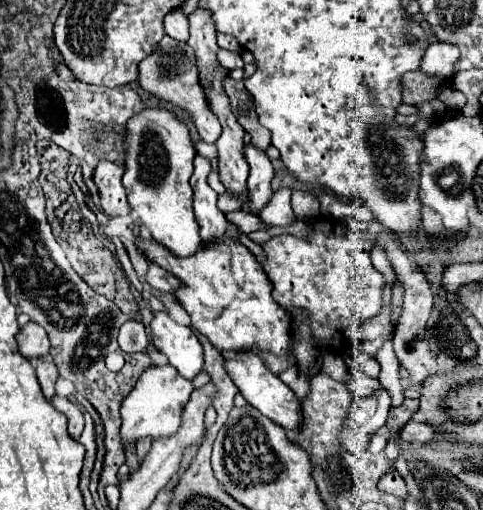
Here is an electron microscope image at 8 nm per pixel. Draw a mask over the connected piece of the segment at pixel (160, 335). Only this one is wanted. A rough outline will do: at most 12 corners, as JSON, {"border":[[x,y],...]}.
{"border":[[154,313],[154,347],[182,377],[202,371],[202,345],[190,327]]}

